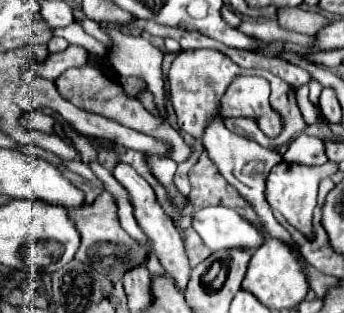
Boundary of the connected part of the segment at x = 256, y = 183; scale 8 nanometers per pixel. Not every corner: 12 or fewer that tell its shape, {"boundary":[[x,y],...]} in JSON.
{"boundary":[[219,116],[203,144],[219,172],[273,238],[291,244],[273,218],[265,180],[281,162],[277,150],[229,132]]}

